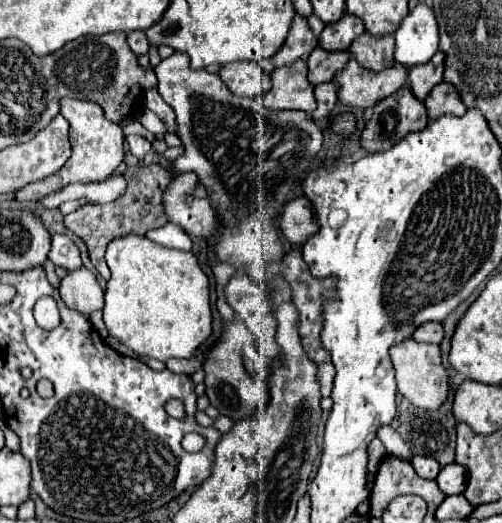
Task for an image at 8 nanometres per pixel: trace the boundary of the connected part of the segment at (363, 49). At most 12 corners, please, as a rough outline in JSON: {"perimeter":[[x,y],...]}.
{"perimeter":[[364,32],[350,54],[372,72],[394,66],[394,36]]}

